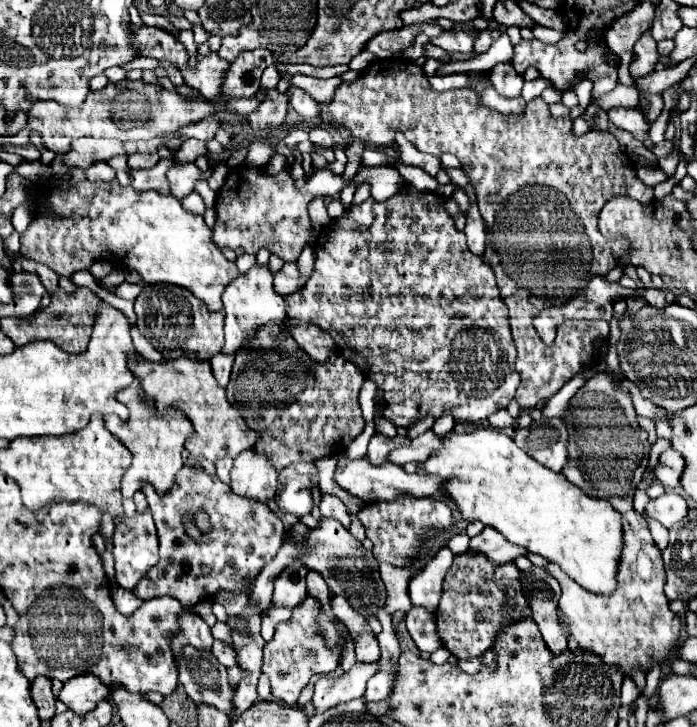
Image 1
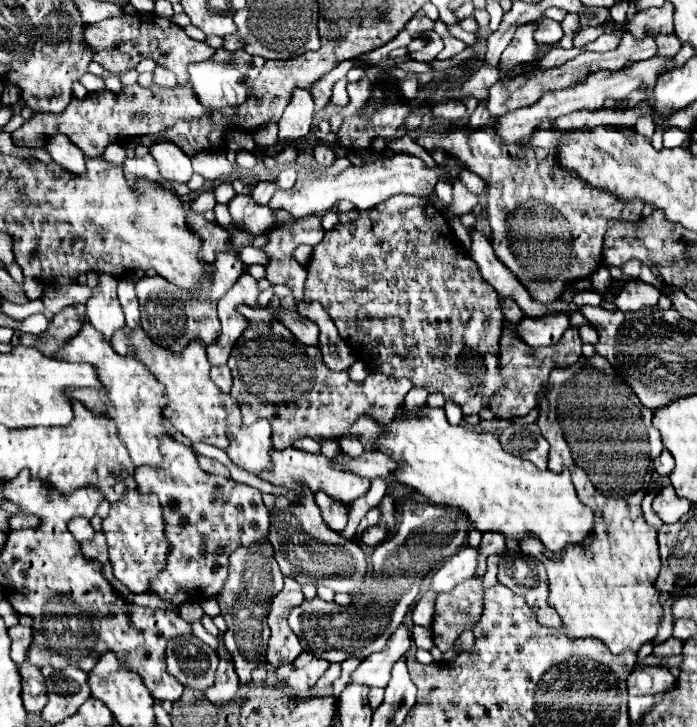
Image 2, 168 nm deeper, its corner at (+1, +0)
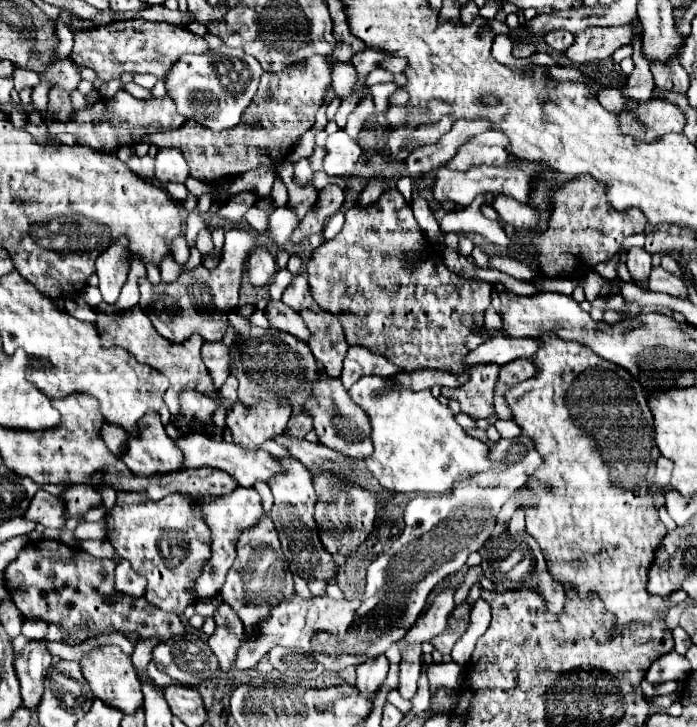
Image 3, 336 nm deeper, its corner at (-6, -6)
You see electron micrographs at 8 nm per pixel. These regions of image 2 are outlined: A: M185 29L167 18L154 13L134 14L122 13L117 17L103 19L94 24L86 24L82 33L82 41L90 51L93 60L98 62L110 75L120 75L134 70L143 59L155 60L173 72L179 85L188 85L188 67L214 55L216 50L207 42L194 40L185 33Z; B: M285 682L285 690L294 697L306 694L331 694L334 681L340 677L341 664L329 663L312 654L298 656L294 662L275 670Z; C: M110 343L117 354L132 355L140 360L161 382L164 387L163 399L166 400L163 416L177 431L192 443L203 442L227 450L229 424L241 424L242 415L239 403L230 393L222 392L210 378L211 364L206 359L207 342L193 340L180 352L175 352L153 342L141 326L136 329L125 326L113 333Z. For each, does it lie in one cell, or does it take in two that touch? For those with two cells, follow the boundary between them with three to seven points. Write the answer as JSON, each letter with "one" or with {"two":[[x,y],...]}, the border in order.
{"A":"one","B":{"two":[[330,664],[311,687],[311,693]]},"C":"one"}

